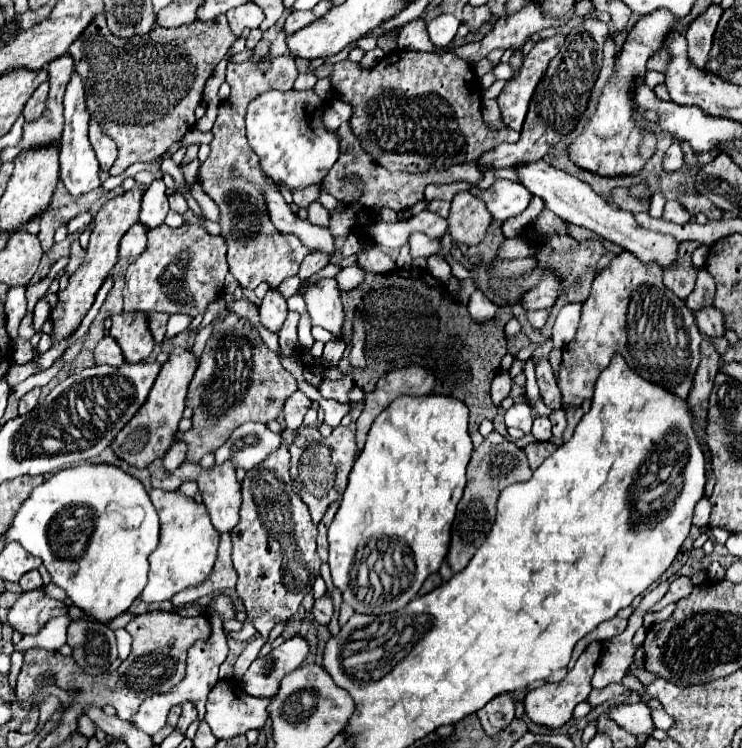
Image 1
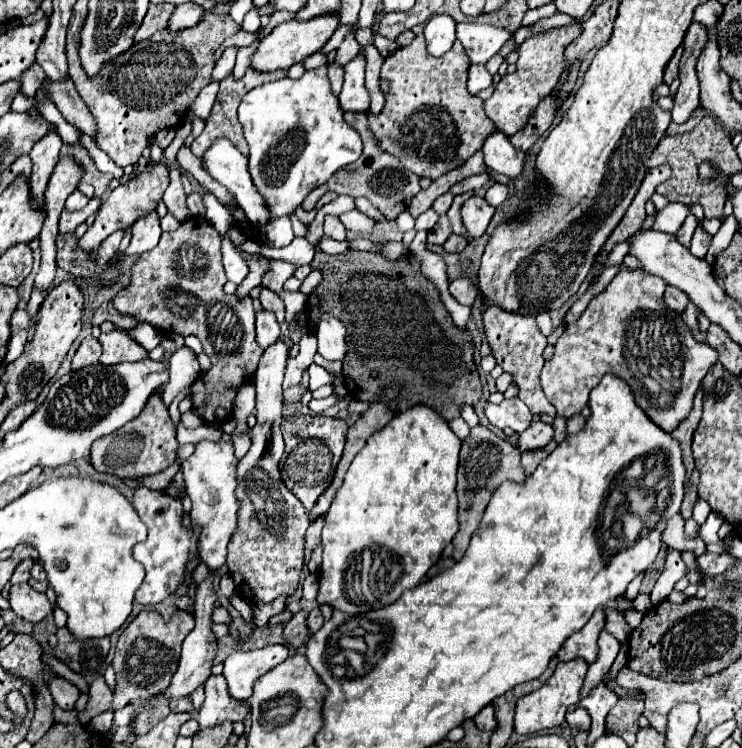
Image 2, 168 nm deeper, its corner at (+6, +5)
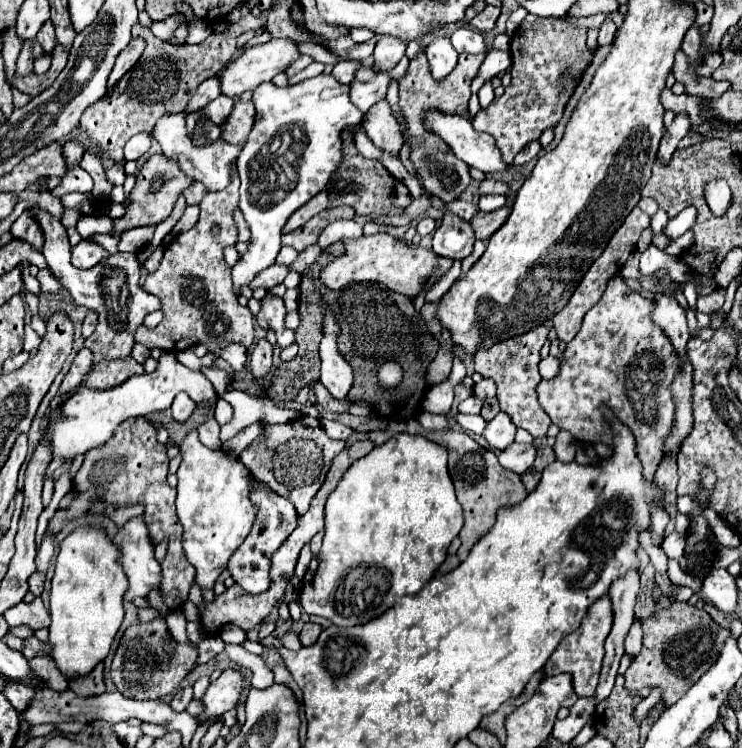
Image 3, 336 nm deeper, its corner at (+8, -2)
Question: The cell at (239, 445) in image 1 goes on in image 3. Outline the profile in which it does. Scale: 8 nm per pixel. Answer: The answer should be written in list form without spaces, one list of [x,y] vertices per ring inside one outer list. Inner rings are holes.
[[[214,418],[209,419],[198,428],[201,443],[214,450],[222,449],[222,442],[220,441],[219,433],[220,425]]]

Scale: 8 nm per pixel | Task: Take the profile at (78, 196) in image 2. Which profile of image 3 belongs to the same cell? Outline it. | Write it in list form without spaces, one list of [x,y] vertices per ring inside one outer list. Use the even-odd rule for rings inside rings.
[[[80,215],[78,223],[76,223],[76,229],[78,233],[86,239],[90,237],[92,233],[108,233],[108,235],[114,235],[112,231],[112,221],[110,217],[94,217],[94,215]]]

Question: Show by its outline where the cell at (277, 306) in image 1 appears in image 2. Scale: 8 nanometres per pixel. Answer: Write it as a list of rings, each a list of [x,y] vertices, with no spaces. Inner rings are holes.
[[[266,310],[256,312],[256,342],[260,344],[260,348],[266,350],[278,340],[278,336],[280,336],[280,326],[274,314]]]

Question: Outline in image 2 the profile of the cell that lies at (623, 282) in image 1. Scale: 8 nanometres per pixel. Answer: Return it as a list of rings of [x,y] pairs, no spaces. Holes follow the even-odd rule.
[[[620,270],[608,288],[600,296],[592,298],[578,322],[566,326],[564,334],[556,342],[554,358],[544,364],[540,374],[542,390],[550,404],[556,408],[558,416],[568,420],[574,414],[580,414],[588,404],[590,390],[600,384],[604,374],[614,374],[630,386],[636,404],[664,432],[672,432],[684,418],[688,418],[700,380],[718,358],[712,346],[696,342],[682,318],[668,310],[664,304],[664,288],[666,282],[662,278],[656,278],[644,270]]]

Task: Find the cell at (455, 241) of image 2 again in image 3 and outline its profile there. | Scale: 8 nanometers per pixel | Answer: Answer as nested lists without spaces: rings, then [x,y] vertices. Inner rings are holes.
[[[388,233],[346,239],[342,245],[346,249],[345,255],[330,262],[320,273],[322,283],[330,289],[342,289],[356,281],[378,281],[396,293],[416,297],[422,291],[426,279],[432,275],[434,267],[440,267],[440,275],[452,267],[450,257],[438,257],[434,251],[422,247],[408,247]]]

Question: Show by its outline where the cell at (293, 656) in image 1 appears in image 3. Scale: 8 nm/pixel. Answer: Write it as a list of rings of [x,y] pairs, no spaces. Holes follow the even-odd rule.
[[[236,669],[222,671],[222,675],[214,683],[210,683],[206,695],[202,697],[206,705],[206,715],[198,717],[198,723],[204,723],[208,717],[220,717],[222,713],[234,709],[242,699],[242,691],[246,683],[248,681],[242,671]]]

